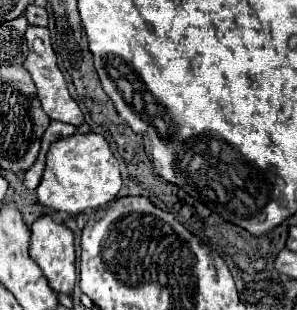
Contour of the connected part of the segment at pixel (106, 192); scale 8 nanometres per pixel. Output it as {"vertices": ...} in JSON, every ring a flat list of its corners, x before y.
{"vertices":[[76,133,72,137,62,137,50,145,46,169,36,193,42,205,78,215,86,209,98,209,112,203,118,197,122,185,124,181,120,175,120,165,112,155,108,141,96,133]]}

